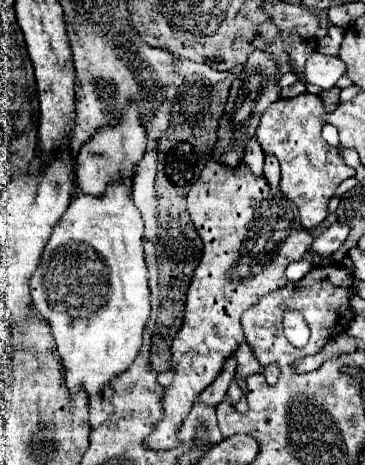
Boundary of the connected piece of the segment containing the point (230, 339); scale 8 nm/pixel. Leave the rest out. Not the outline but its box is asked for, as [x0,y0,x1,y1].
[147,161,313,449]

